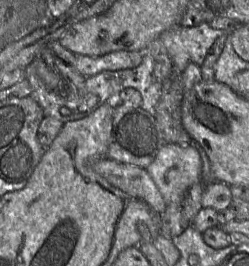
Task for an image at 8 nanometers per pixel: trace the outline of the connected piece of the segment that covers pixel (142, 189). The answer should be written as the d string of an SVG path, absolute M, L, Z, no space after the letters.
M109 158L95 160L92 168L111 185L144 201L155 212L165 212L167 204L146 169Z

